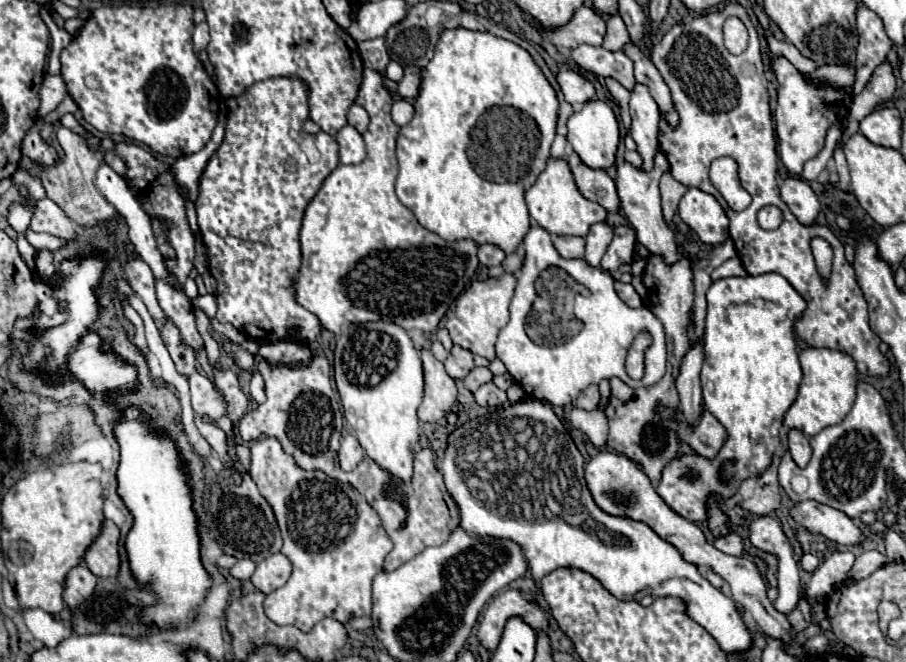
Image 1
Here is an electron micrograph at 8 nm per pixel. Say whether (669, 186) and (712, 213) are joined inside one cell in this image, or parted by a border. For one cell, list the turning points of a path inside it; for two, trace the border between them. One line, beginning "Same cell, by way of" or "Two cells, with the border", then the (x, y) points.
Two cells, with the border (677, 211), (677, 208), (680, 204), (680, 199), (682, 199), (682, 197), (686, 194), (686, 191), (688, 191), (689, 188)

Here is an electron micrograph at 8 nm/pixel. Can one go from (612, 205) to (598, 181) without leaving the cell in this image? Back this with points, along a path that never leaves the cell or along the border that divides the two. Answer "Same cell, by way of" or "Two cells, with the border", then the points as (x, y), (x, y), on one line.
Same cell, by way of (612, 191)

